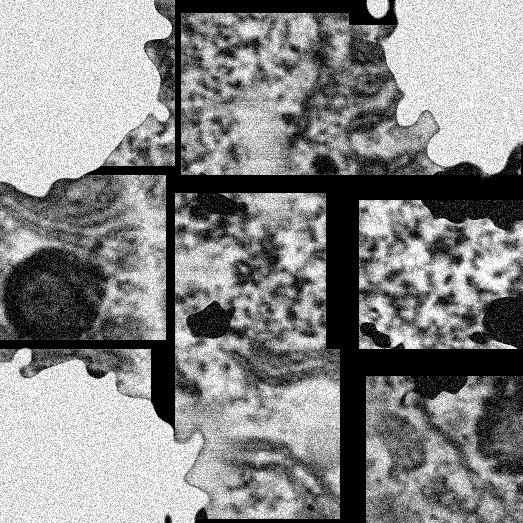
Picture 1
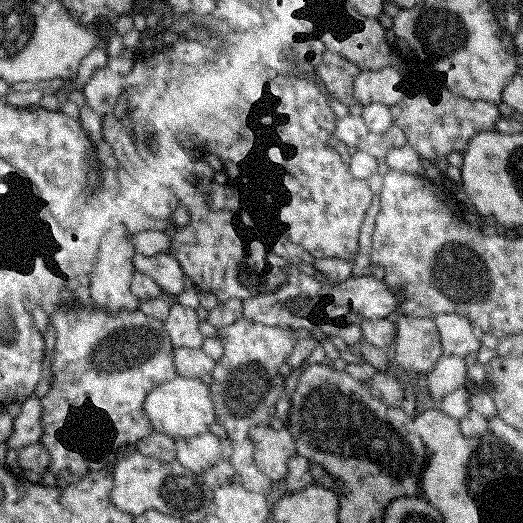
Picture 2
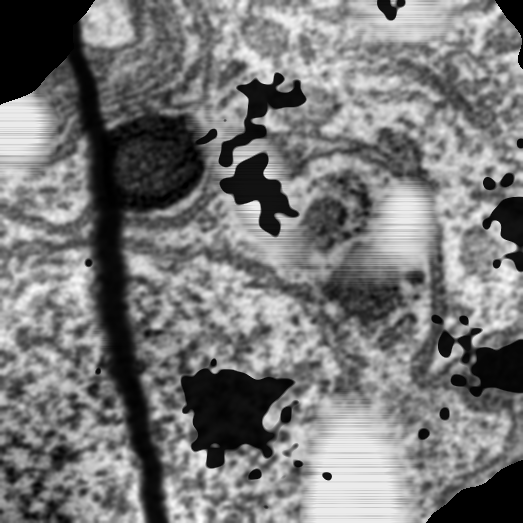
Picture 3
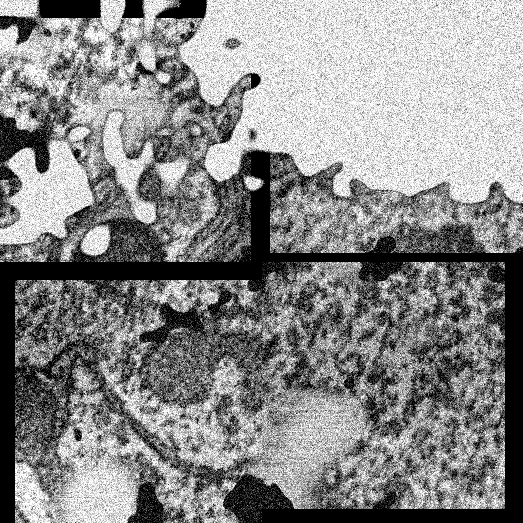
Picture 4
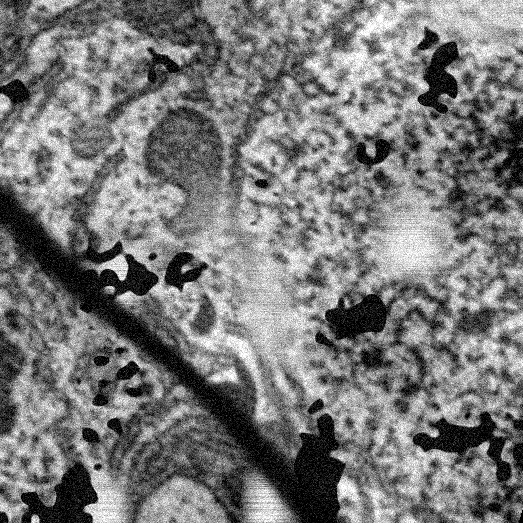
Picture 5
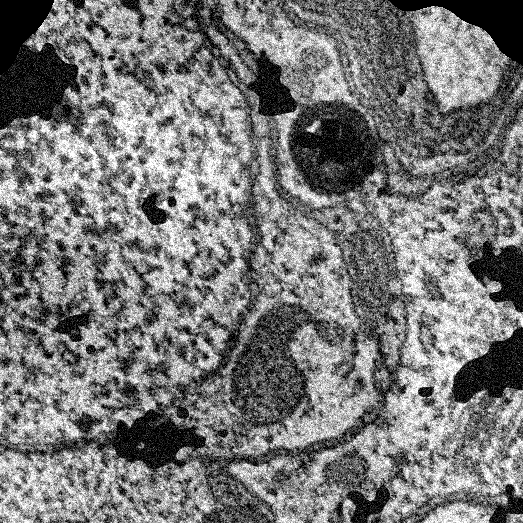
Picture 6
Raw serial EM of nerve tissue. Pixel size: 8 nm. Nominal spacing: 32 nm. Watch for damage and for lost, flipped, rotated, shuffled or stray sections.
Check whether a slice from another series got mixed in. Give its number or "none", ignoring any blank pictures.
2

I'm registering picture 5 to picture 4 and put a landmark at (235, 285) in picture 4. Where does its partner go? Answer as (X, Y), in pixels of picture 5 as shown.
(259, 214)

